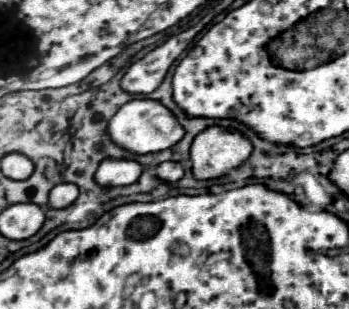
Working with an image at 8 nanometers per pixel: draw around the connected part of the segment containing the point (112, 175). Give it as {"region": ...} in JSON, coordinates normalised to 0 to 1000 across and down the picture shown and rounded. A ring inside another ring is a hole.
{"region":[[[301,511],[278,557],[272,583],[289,602],[364,602],[381,595],[410,557],[410,537],[393,518],[335,518],[335,511]]]}

